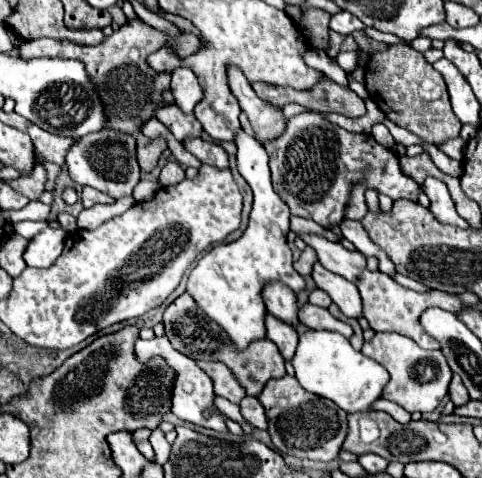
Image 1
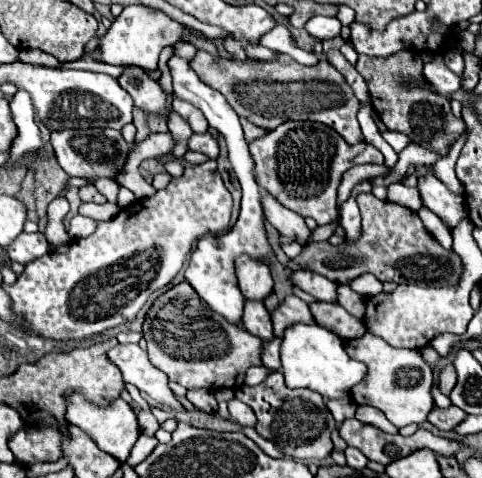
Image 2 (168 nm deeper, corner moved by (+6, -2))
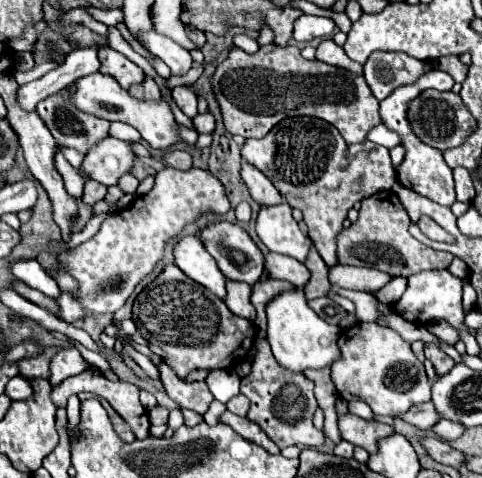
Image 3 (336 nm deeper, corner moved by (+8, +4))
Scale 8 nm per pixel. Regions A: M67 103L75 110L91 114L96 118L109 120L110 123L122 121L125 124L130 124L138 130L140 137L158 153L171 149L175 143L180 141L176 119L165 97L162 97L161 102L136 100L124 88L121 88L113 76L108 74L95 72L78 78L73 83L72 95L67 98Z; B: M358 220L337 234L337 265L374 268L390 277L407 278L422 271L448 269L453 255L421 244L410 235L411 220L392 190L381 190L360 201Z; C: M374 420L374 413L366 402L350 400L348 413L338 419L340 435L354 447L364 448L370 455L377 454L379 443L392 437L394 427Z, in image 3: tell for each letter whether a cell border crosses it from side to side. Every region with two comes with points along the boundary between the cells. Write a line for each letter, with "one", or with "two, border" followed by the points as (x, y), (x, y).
A: one
B: one
C: two, border (348, 413), (361, 417), (373, 421)

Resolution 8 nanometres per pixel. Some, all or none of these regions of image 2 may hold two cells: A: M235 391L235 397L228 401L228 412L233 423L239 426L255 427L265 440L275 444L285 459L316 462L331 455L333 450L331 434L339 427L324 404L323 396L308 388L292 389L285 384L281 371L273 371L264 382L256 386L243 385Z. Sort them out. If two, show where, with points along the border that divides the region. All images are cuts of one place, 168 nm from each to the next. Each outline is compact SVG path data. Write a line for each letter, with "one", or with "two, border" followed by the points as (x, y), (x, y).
A: two, border (235, 397), (243, 401), (251, 409), (256, 418), (255, 427)

